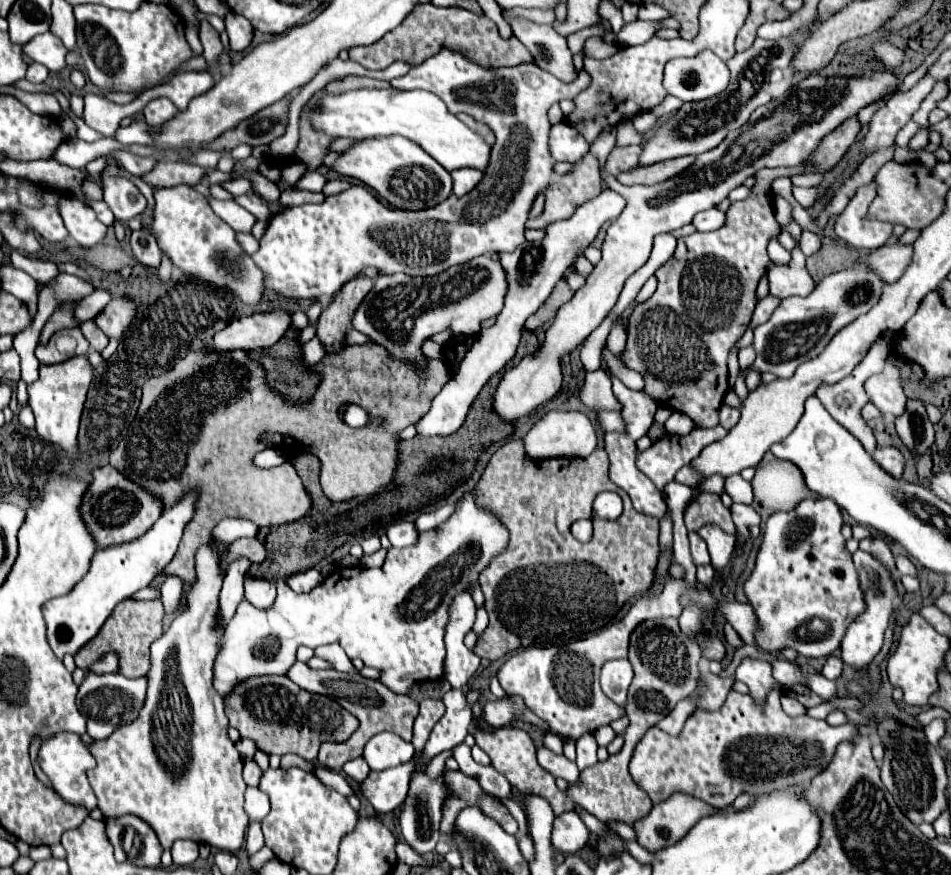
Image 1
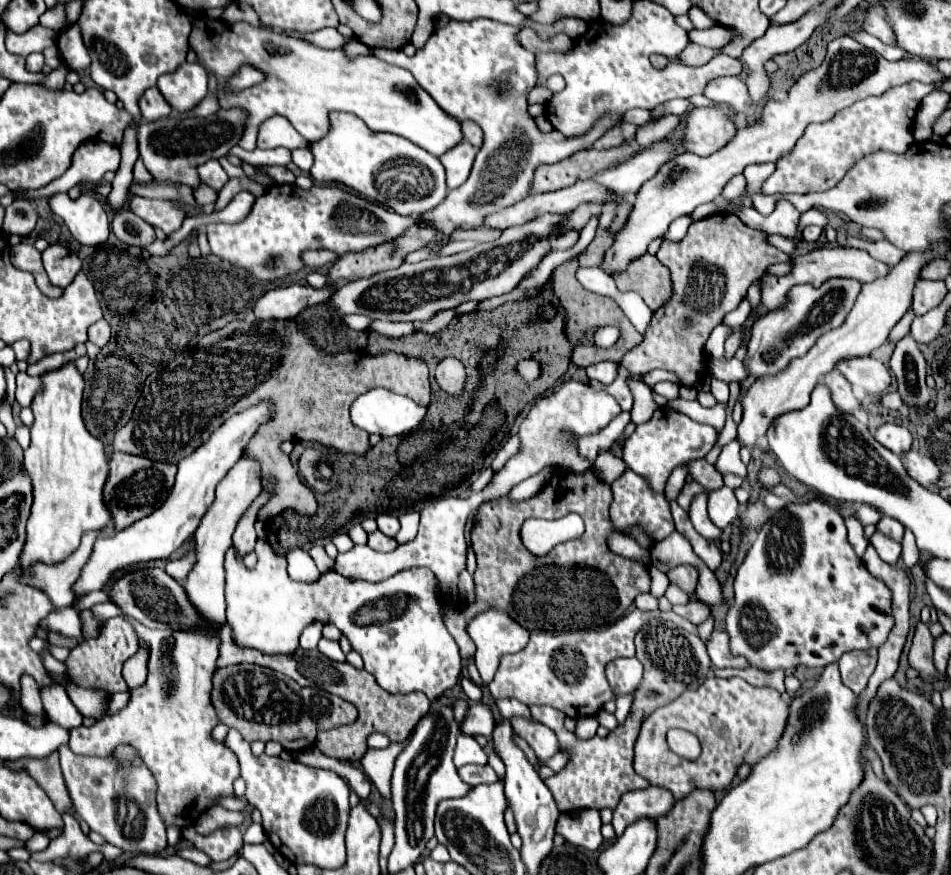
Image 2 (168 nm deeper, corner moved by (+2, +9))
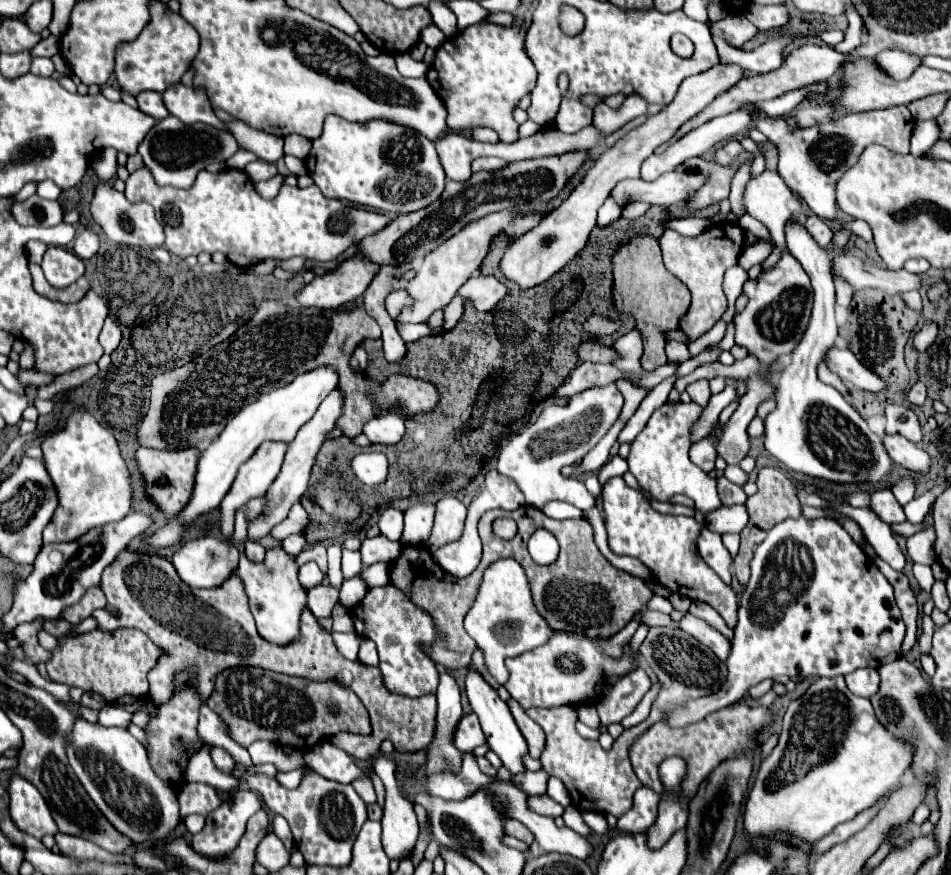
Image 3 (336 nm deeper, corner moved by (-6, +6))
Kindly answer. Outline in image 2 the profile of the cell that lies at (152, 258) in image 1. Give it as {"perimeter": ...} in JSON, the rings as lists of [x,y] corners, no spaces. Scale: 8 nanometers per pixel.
{"perimeter":[[[124,207],[124,211],[114,213],[112,231],[124,243],[136,245],[136,247],[148,247],[156,239],[152,225],[148,225],[144,219],[140,219],[132,211],[128,211],[128,207]]]}

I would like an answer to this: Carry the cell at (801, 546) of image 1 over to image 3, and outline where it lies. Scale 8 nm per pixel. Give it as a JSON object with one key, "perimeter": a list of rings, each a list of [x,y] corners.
{"perimeter":[[[804,516],[800,518],[790,518],[790,520],[784,520],[780,524],[776,524],[770,532],[768,532],[768,538],[756,548],[754,552],[754,558],[752,558],[752,576],[750,576],[750,582],[742,594],[742,600],[740,600],[740,608],[738,608],[738,626],[734,630],[734,642],[732,642],[732,652],[730,652],[730,658],[726,660],[728,664],[728,680],[726,684],[722,686],[720,692],[712,694],[712,696],[706,696],[706,698],[696,698],[696,700],[686,700],[684,704],[676,706],[674,710],[670,710],[666,716],[664,716],[664,722],[668,726],[688,726],[692,722],[700,722],[702,718],[706,718],[708,714],[720,710],[720,708],[726,708],[730,704],[734,704],[736,700],[744,698],[748,688],[766,680],[766,678],[780,678],[780,676],[798,676],[798,672],[806,678],[820,678],[820,676],[846,676],[850,674],[852,670],[858,670],[858,668],[878,668],[882,666],[884,662],[894,662],[902,656],[902,640],[904,640],[904,622],[900,618],[900,610],[894,602],[894,594],[892,594],[892,586],[890,582],[882,576],[880,570],[874,568],[874,564],[868,560],[868,556],[862,552],[862,548],[850,538],[850,534],[836,522],[836,520],[808,520]]]}

